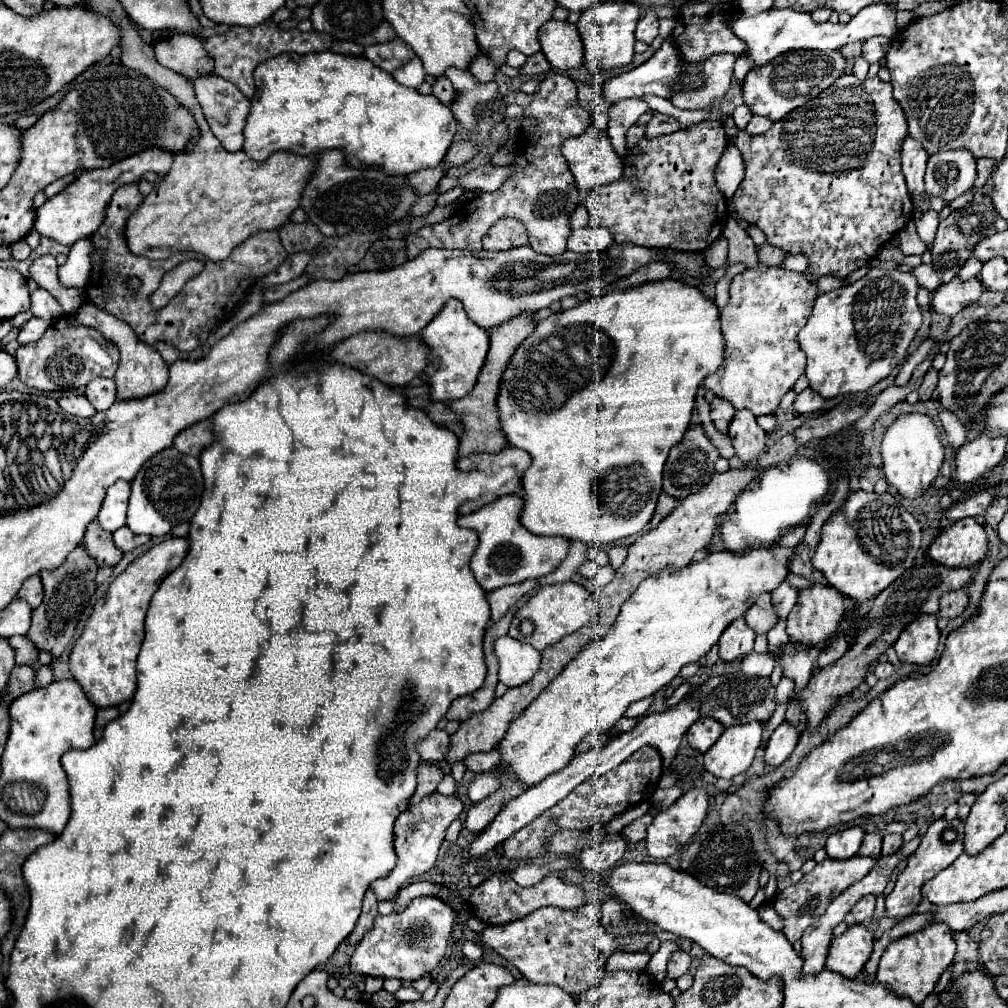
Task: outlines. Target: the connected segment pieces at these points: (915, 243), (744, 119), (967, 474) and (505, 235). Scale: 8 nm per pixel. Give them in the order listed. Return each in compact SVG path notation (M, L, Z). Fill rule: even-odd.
M913 220L909 221L908 224L899 233L899 242L901 242L901 252L903 254L917 254L917 256L923 256L927 252L927 246L921 242L919 234L917 234Z
M741 104L741 106L737 106L735 108L735 112L733 112L733 122L735 122L735 126L739 128L739 130L743 130L745 126L747 126L747 122L751 120L751 110L745 106L745 104Z
M977 436L971 442L965 442L957 452L957 470L955 480L963 486L979 480L983 474L991 472L1005 456L1005 438L991 438L991 436Z
M513 218L497 220L483 238L483 248L489 252L503 252L523 244L527 244L527 230L519 220Z

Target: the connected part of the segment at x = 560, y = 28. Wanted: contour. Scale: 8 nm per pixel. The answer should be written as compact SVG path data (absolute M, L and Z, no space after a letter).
M545 22L539 28L539 44L553 68L569 70L583 64L583 44L577 28L569 22Z

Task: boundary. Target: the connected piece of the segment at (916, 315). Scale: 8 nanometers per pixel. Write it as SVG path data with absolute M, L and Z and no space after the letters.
M871 268L867 276L855 284L843 286L839 290L821 294L815 302L815 308L809 316L805 328L797 334L801 350L807 354L807 380L809 386L819 392L823 398L835 398L841 394L867 392L871 386L887 378L907 356L909 344L913 342L921 326L921 310L917 304L919 284L913 274L883 268Z

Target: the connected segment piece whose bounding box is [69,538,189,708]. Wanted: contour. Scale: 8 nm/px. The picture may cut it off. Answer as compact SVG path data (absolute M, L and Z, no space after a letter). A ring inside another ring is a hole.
M169 538L149 548L145 554L133 560L127 570L111 582L103 598L97 600L93 614L85 622L83 634L75 642L69 656L69 668L73 672L73 678L79 680L87 698L97 708L119 706L121 702L133 698L137 688L135 662L141 650L141 642L145 638L145 614L149 610L149 602L163 578L185 560L187 550L189 538Z

